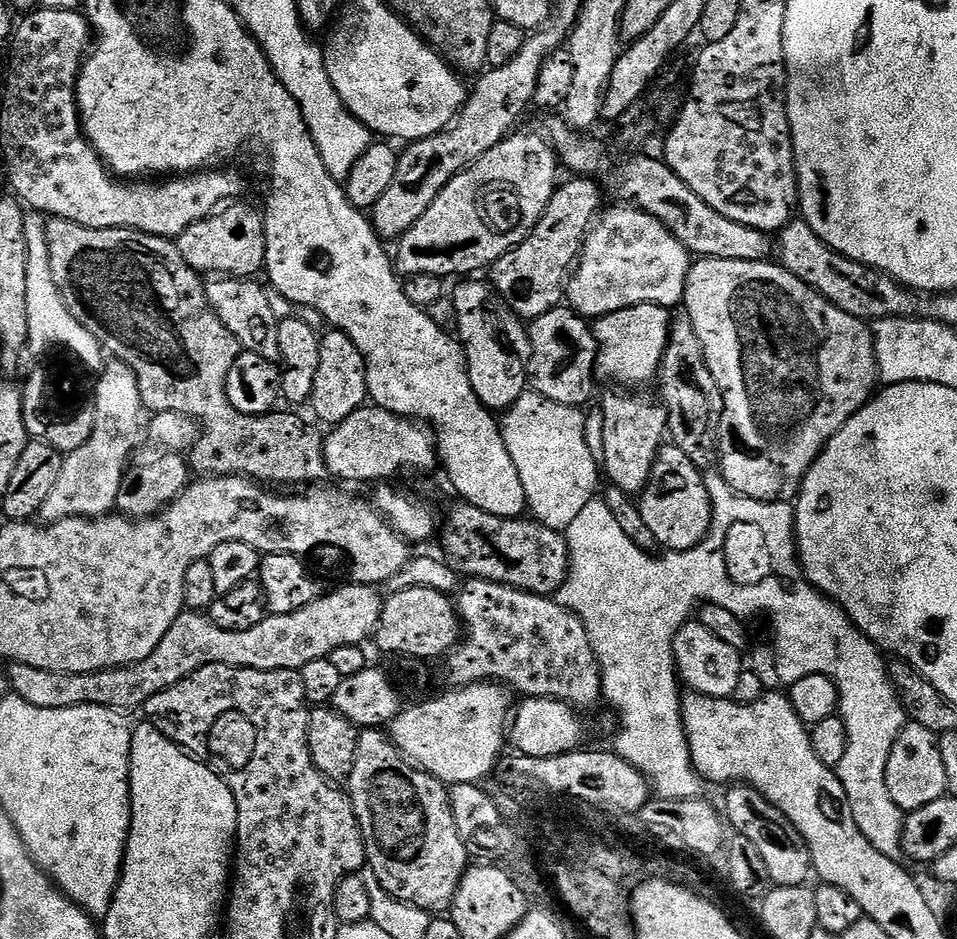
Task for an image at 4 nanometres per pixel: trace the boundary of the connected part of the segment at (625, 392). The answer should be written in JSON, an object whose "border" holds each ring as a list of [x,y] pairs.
{"border":[[[616,386],[613,392],[604,396],[604,401],[598,404],[598,411],[604,415],[602,426],[602,472],[608,478],[613,488],[621,488],[629,494],[643,493],[644,487],[652,477],[652,471],[656,465],[656,455],[666,444],[666,433],[668,430],[668,412],[659,399],[651,400],[643,396],[643,391],[629,390],[624,386]]]}

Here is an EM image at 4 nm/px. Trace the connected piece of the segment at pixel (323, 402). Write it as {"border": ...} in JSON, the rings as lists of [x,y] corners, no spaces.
{"border":[[[328,330],[327,333],[325,331],[320,337],[318,375],[314,378],[314,390],[310,401],[310,408],[316,411],[315,419],[321,425],[338,425],[346,418],[350,418],[350,414],[354,414],[354,410],[365,407],[367,400],[366,362],[362,358],[358,346],[354,346],[354,342],[345,332]]]}

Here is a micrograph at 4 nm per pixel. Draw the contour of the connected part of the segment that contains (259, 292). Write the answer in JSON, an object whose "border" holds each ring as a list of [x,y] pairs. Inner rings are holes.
{"border":[[[212,278],[207,281],[210,306],[222,318],[222,322],[240,340],[243,351],[253,352],[273,362],[280,359],[278,346],[278,326],[280,320],[272,309],[269,289],[256,278]],[[264,288],[265,289],[264,289]],[[268,291],[268,292],[267,292]]]}

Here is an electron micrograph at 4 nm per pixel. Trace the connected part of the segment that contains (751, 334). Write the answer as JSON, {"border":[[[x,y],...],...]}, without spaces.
{"border":[[[697,259],[688,271],[682,308],[702,338],[706,362],[722,390],[724,427],[718,468],[724,481],[751,500],[791,501],[830,438],[874,395],[878,377],[871,327],[768,260]]]}

